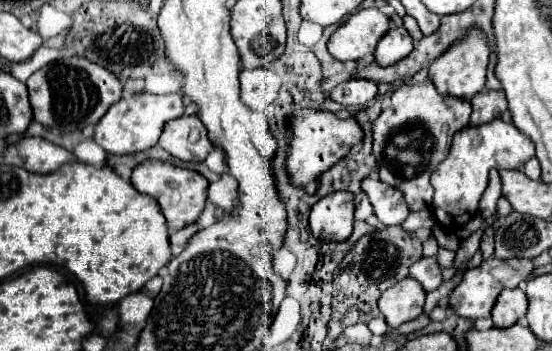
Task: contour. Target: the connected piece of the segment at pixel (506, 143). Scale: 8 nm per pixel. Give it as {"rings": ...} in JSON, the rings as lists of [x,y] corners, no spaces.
{"rings":[[[494,119],[494,121],[478,125],[478,127],[464,127],[452,139],[452,147],[450,147],[448,157],[432,173],[432,187],[436,189],[436,193],[434,193],[434,217],[436,217],[436,221],[442,227],[456,227],[460,223],[470,221],[478,213],[478,201],[488,185],[490,169],[522,169],[526,165],[526,161],[532,157],[534,157],[534,143],[530,141],[528,135],[520,133],[514,127],[514,123],[504,123],[502,119]]]}

